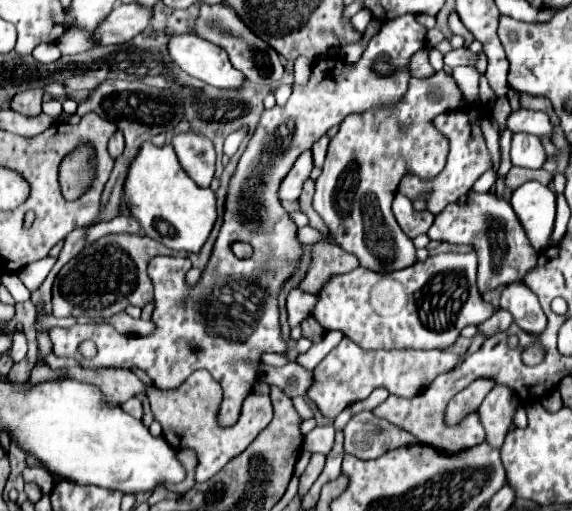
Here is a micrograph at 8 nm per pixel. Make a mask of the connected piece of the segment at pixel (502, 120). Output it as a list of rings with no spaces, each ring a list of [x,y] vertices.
[[[507,96],[497,98],[492,109],[492,116],[499,124],[499,134],[506,130],[507,119],[512,112],[512,108]]]

